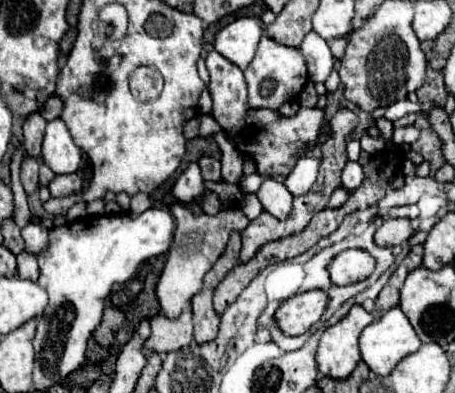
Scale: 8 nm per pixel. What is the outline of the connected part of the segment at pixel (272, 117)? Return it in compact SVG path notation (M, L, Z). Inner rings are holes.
M217 51L207 55L207 69L211 75L209 93L213 99L211 115L221 125L227 137L235 144L243 157L255 161L259 175L289 175L299 157L305 155L307 149L315 147L321 139L321 129L325 125L325 111L319 107L301 107L295 115L285 117L279 111L271 109L251 109L247 101L247 87L243 71L227 61Z

